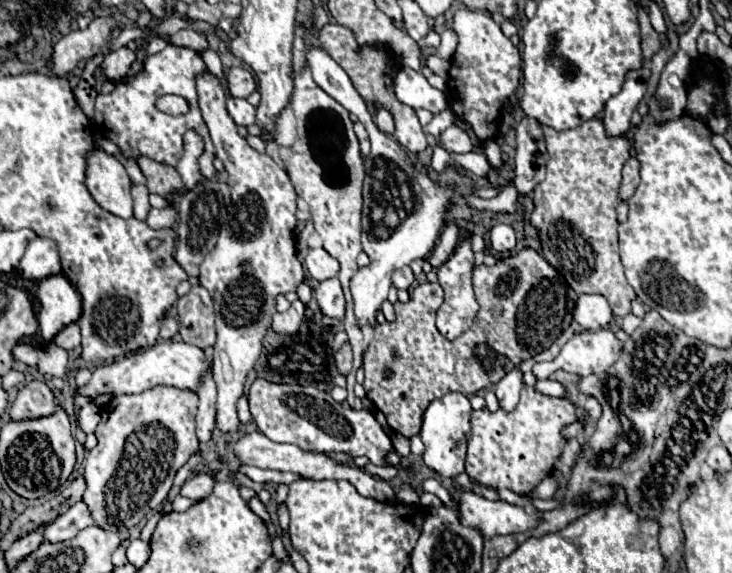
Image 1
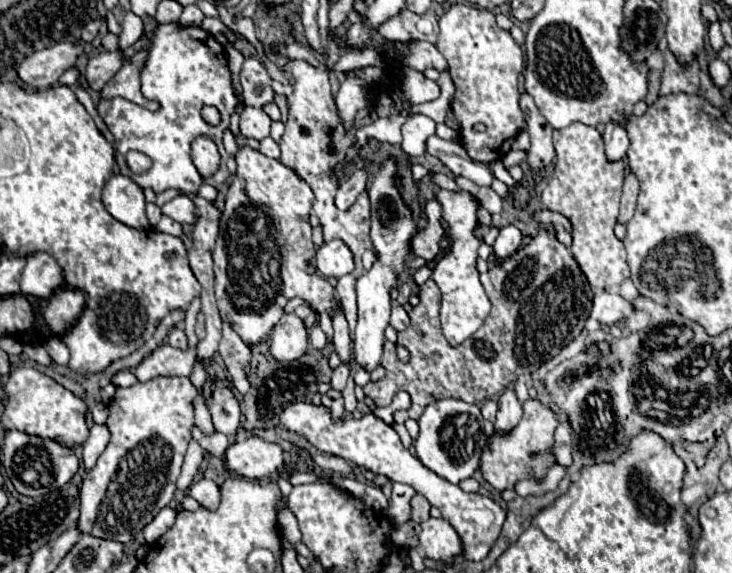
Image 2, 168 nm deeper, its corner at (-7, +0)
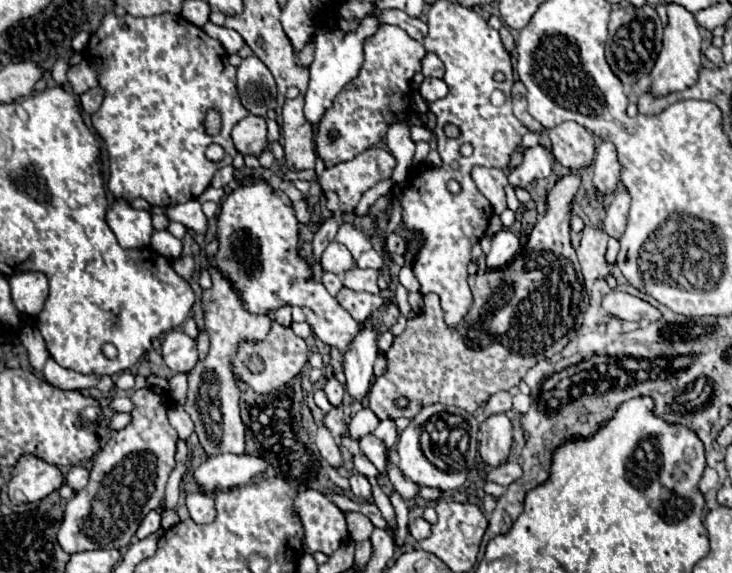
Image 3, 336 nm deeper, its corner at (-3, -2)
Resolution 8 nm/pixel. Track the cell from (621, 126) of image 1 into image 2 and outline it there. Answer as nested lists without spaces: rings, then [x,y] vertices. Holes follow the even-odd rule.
[[[609,122],[605,126],[603,140],[605,140],[605,152],[607,152],[609,160],[623,160],[625,158],[625,152],[629,148],[629,136],[627,136],[627,130],[623,124]]]

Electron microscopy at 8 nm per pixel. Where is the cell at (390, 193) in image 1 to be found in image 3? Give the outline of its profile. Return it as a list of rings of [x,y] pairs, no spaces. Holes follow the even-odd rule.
[[[365,326],[345,352],[343,372],[345,372],[345,390],[353,400],[363,400],[373,382],[373,362],[377,358],[377,330]]]

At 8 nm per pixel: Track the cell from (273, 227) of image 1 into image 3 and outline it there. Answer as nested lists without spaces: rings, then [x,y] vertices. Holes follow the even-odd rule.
[[[247,178],[247,184],[231,192],[221,202],[217,226],[217,268],[239,290],[239,296],[249,312],[269,314],[285,304],[299,306],[307,314],[307,324],[311,324],[317,338],[337,348],[341,354],[347,350],[347,344],[351,344],[355,332],[359,332],[359,324],[339,306],[321,282],[309,278],[309,264],[297,252],[299,222],[295,212],[267,182]]]

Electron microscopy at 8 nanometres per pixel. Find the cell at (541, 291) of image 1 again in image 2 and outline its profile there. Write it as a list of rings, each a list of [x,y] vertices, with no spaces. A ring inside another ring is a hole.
[[[541,230],[525,248],[517,250],[495,268],[489,268],[483,274],[483,288],[493,304],[491,314],[485,318],[479,332],[461,346],[451,346],[439,326],[439,286],[433,280],[421,286],[419,304],[409,312],[411,324],[399,332],[397,338],[399,344],[409,348],[411,362],[403,364],[395,354],[395,344],[385,342],[381,360],[385,376],[363,388],[377,406],[389,406],[393,396],[401,390],[411,396],[411,408],[395,412],[395,422],[403,424],[407,418],[417,420],[425,404],[441,398],[461,398],[475,404],[501,394],[521,374],[527,374],[531,364],[539,368],[539,364],[551,360],[563,346],[575,340],[591,312],[593,294],[587,278],[571,252],[557,242],[551,230]]]

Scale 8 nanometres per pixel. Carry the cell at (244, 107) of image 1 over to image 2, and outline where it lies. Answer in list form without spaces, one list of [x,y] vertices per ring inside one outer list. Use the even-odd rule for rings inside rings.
[[[245,106],[243,112],[241,112],[239,128],[241,128],[241,134],[243,134],[245,138],[257,138],[257,140],[263,140],[265,136],[269,136],[271,118],[269,118],[261,108]]]

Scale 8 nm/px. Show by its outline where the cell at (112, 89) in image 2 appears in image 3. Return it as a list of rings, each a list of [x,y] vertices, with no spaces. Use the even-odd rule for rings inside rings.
[[[99,86],[87,90],[87,92],[81,94],[81,98],[79,98],[79,104],[81,104],[83,112],[87,112],[87,114],[97,112],[99,106],[101,106],[101,102],[103,102],[103,90],[101,90]]]

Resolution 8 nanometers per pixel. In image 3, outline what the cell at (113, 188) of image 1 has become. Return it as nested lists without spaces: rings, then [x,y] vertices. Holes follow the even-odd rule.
[[[115,200],[107,210],[107,224],[123,248],[149,248],[153,234],[149,210],[133,210],[129,202]]]

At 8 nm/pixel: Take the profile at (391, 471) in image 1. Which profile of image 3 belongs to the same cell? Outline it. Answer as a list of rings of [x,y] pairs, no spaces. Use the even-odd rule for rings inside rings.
[[[375,485],[372,487],[372,498],[375,505],[381,511],[383,518],[385,518],[387,526],[389,526],[389,528],[391,528],[391,530],[395,532],[395,530],[397,530],[397,520],[394,508],[389,497],[384,494],[379,485]]]

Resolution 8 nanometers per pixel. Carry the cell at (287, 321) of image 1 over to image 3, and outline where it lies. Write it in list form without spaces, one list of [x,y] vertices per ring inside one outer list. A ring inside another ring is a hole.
[[[273,322],[271,332],[265,336],[265,340],[261,340],[261,342],[239,342],[237,352],[231,358],[231,372],[233,372],[233,376],[235,376],[237,382],[245,382],[247,386],[253,388],[255,394],[265,396],[265,394],[277,392],[283,384],[287,384],[289,380],[293,380],[301,372],[301,368],[307,364],[307,356],[309,356],[309,348],[307,348],[305,340],[299,338],[299,336],[295,336],[291,328],[285,328],[285,326],[277,324],[277,322]],[[253,354],[259,356],[263,360],[263,366],[265,366],[257,374],[253,374],[251,370],[247,370],[245,364],[243,364]]]

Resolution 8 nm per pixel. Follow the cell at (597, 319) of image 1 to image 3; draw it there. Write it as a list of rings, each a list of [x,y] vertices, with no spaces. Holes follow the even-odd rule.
[[[613,290],[603,298],[603,310],[611,316],[617,316],[621,320],[631,320],[631,322],[639,322],[645,318],[649,322],[655,322],[661,318],[661,312],[653,308],[649,302],[617,290]]]

